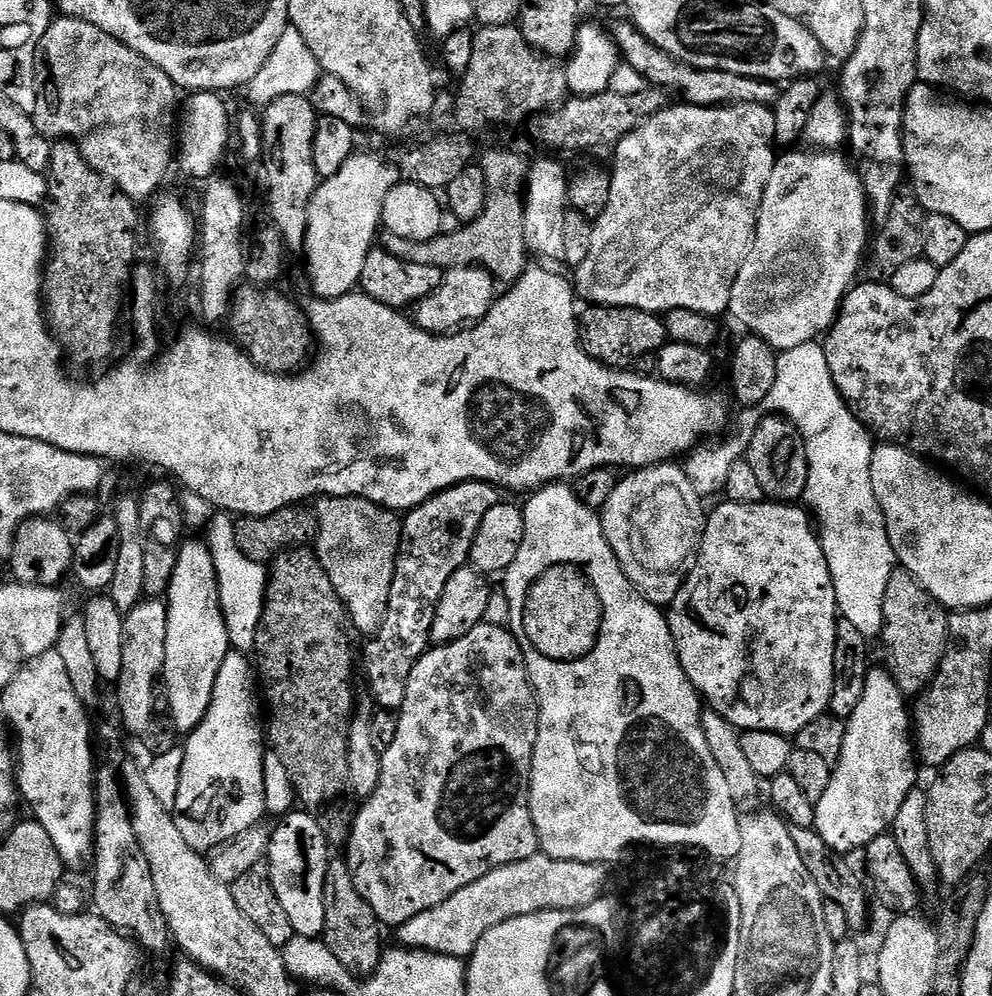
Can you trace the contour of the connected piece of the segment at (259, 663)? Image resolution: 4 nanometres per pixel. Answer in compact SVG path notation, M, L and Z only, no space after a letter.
M293 547L280 552L268 568L268 589L264 595L264 609L260 625L256 631L256 646L254 649L254 664L258 669L258 680L262 685L263 699L266 701L266 740L271 751L276 752L286 766L286 773L292 780L295 788L295 799L305 809L317 810L316 808L332 808L345 795L349 795L350 789L348 779L350 778L350 762L346 758L348 753L348 735L354 715L354 699L352 700L352 640L348 637L350 633L350 621L344 603L338 598L334 590L334 582L330 582L330 574L322 570L322 562L317 558L311 547Z

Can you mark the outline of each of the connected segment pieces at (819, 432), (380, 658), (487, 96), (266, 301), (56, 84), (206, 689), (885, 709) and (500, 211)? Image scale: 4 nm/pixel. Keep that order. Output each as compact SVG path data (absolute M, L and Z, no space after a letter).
M820 342L794 346L794 350L786 350L777 355L778 378L774 378L774 387L770 389L770 394L766 394L762 405L763 411L768 414L779 414L790 420L794 427L800 431L800 437L804 440L806 454L808 455L808 491L806 493L807 507L818 525L818 535L820 545L826 554L826 562L830 566L830 578L834 582L834 594L836 595L836 606L839 615L846 622L851 622L869 642L875 641L884 630L884 599L886 598L886 585L890 583L892 573L897 571L898 561L894 550L890 546L890 534L886 530L886 522L882 510L878 506L878 498L874 498L874 482L870 482L870 462L872 461L872 449L874 447L873 437L870 435L864 424L848 409L848 404L840 396L840 392L834 386L834 378L830 374L830 366L826 362L824 345Z
M471 480L434 494L403 517L400 553L396 559L394 582L390 586L386 618L382 618L382 626L364 648L367 695L381 709L399 710L402 706L410 670L414 670L430 647L434 614L442 590L446 590L450 574L469 563L468 555L474 546L478 526L482 526L482 518L501 502L502 492L496 485Z
M515 23L483 26L479 31L474 35L470 70L459 81L460 93L456 96L455 127L459 131L477 134L495 124L523 125L528 117L549 111L568 99L565 65L531 48Z
M249 283L237 288L230 313L231 335L262 370L292 374L309 363L314 352L314 337L299 303L295 299L287 300L276 291L280 290L269 290Z
M64 16L63 18L53 19L52 24L46 30L46 34L42 34L40 51L36 58L36 83L40 86L38 90L40 107L33 110L30 115L44 137L51 140L71 140L77 144L80 153L86 158L86 162L89 162L90 166L93 166L99 173L111 180L119 191L126 193L132 200L143 202L148 197L151 199L160 190L158 188L163 184L170 166L172 168L174 164L178 132L178 100L176 102L178 89L176 83L162 69L154 66L146 58L142 58L134 50L130 50L130 46L118 42L118 38L106 34L106 30L98 30L98 26L94 26L85 20L77 20L74 16Z
M185 539L175 553L176 565L172 568L172 581L168 584L168 629L166 630L166 662L162 684L168 687L168 708L172 711L172 724L181 734L193 732L206 718L206 710L210 706L210 698L214 694L214 682L218 678L218 670L230 650L228 631L224 615L220 609L218 594L218 578L214 570L214 558L210 554L207 543Z
M873 667L866 677L866 690L858 706L854 706L854 714L850 714L846 730L846 742L842 746L840 760L835 764L830 778L830 786L826 786L826 794L816 805L816 832L836 852L849 854L859 853L868 847L874 838L885 835L889 831L893 818L898 814L902 802L906 802L906 794L917 787L916 768L918 760L914 755L914 724L910 719L910 704L907 704L906 693L894 682L887 667Z
M492 148L488 153L481 155L478 167L486 174L488 183L488 197L486 206L480 217L474 222L463 225L454 233L440 233L426 242L414 242L410 238L402 238L399 234L384 230L379 233L379 247L385 248L394 258L402 258L402 262L410 262L417 266L434 266L448 272L451 268L485 268L497 281L514 282L526 269L530 267L530 253L526 244L525 221L526 204L525 189L528 187L529 161L524 161L516 152L507 152L504 148Z

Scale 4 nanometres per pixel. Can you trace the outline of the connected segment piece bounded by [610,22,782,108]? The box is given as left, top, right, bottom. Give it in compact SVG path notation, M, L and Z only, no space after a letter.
M625 22L610 28L610 35L616 43L617 53L623 63L634 66L634 70L641 72L647 78L649 85L663 88L669 94L677 92L679 99L686 104L693 104L699 108L722 108L729 104L766 104L774 105L778 102L782 91L779 83L771 80L759 80L742 74L730 74L726 70L706 70L683 64L678 58L666 54L654 42L647 40L638 31L635 24Z

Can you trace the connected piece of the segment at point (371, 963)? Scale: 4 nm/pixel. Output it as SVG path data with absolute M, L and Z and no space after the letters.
M329 859L326 866L326 886L322 886L322 906L326 906L323 942L330 946L338 962L342 962L352 976L363 978L372 975L380 965L381 955L386 948L386 944L380 941L382 925L374 910L370 910L366 898L358 894L354 878L350 878L347 859Z

